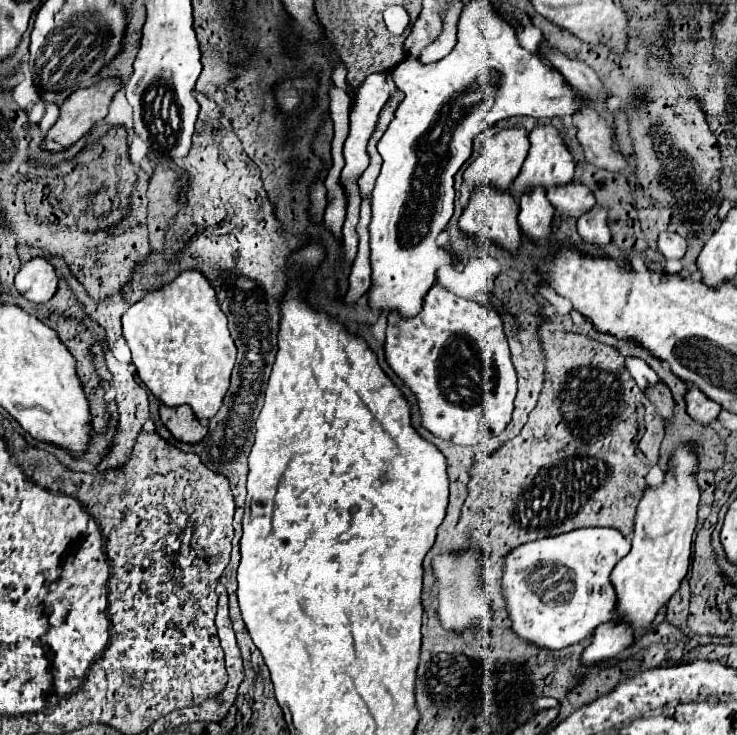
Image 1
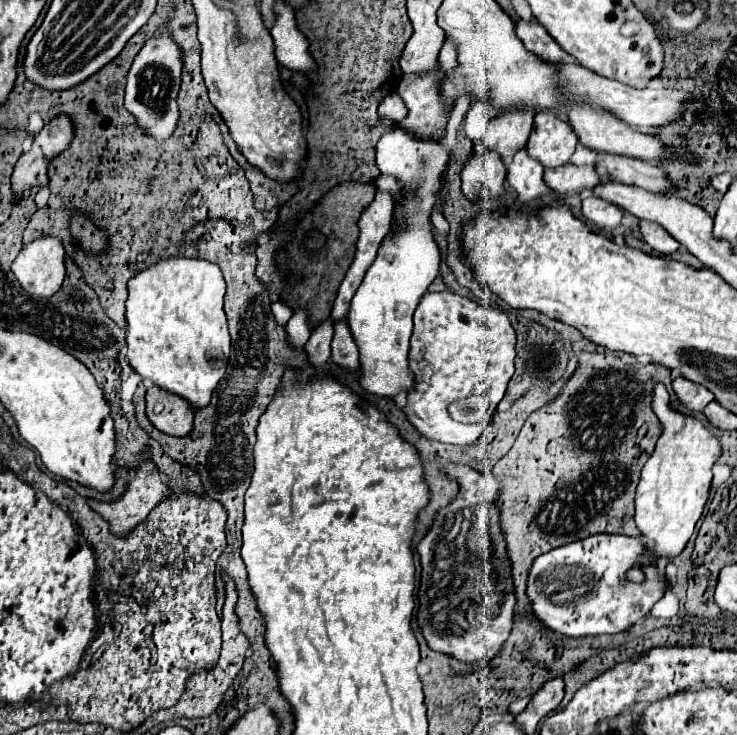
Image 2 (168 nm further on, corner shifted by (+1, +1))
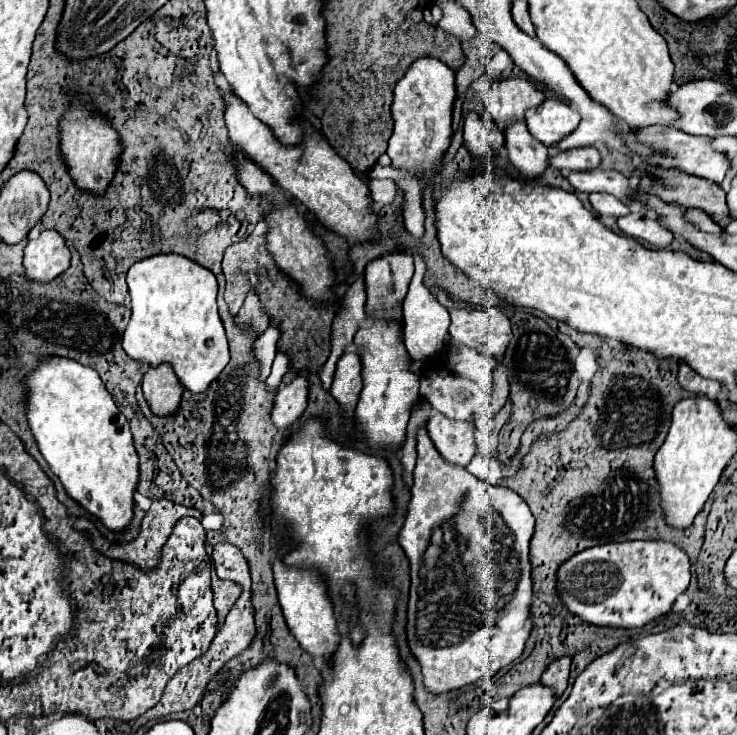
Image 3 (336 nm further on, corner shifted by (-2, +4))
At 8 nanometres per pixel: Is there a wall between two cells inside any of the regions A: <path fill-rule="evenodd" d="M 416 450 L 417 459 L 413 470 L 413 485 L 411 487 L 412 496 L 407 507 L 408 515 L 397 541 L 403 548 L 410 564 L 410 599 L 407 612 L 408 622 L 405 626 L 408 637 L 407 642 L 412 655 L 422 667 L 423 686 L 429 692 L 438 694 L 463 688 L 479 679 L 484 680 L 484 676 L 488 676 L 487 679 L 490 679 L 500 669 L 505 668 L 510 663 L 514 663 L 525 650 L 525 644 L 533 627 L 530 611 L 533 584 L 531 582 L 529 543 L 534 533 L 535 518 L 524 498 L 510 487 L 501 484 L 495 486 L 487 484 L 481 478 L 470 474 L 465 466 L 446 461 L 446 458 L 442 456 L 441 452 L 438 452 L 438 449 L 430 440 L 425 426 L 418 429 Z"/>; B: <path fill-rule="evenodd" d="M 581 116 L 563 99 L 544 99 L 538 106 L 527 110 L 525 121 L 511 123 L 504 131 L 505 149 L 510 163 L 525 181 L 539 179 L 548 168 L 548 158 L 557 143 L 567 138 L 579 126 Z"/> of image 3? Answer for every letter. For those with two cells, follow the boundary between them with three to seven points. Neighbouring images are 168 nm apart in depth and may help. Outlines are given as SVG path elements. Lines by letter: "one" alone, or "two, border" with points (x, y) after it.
A: one
B: two, border (525, 121), (527, 130), (551, 150)

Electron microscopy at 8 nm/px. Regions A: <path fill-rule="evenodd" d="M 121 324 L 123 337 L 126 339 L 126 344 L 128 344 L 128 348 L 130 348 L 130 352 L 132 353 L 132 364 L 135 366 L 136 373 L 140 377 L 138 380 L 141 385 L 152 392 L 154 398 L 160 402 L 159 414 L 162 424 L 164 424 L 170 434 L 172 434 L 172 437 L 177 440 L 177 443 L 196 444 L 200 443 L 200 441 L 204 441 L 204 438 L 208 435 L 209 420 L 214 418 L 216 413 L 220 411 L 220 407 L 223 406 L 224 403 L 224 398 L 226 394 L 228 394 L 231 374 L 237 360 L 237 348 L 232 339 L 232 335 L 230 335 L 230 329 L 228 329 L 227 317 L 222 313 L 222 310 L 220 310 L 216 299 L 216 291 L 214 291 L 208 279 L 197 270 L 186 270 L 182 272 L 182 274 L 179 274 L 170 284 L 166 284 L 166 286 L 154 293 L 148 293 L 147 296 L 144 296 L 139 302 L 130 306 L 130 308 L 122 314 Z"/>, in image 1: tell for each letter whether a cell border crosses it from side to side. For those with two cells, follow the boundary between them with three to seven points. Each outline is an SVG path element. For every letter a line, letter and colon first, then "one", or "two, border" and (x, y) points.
A: two, border (160, 405), (174, 406), (186, 404), (200, 420), (207, 423)

